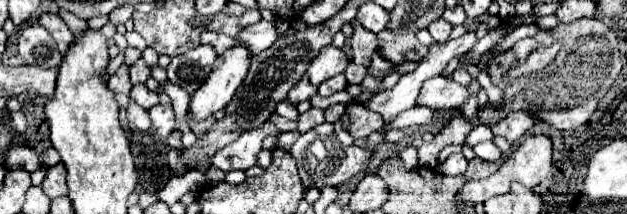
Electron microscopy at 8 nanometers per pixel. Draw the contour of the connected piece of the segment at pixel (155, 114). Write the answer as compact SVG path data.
M157 104L149 110L149 116L151 116L151 136L155 140L165 140L173 130L175 130L175 114L173 114L173 108L171 104L163 106L163 104Z

